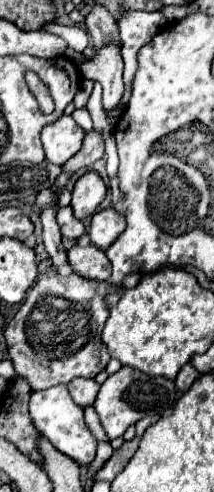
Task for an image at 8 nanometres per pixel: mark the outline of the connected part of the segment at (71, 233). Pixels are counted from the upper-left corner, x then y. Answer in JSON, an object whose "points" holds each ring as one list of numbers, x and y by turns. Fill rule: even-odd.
{"points":[[55,202,55,214,57,214,57,222,59,222,59,228,61,228,61,234,67,236,67,238,79,238,85,234,85,226,81,220,77,220,73,216,73,210,69,206,59,206]]}

